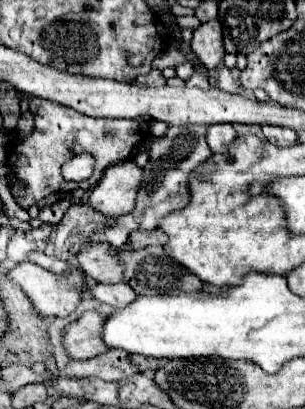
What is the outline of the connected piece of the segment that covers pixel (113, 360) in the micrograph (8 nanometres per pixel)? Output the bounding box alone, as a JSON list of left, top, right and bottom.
[67,350,159,380]

